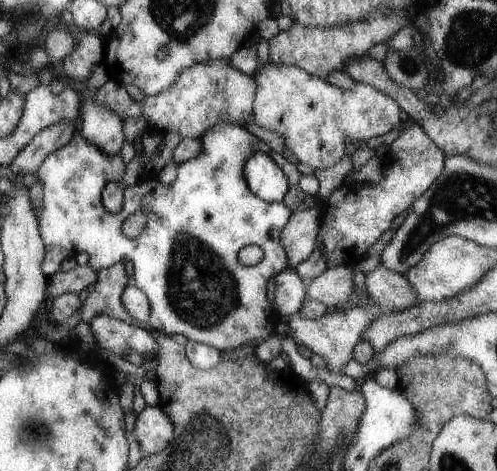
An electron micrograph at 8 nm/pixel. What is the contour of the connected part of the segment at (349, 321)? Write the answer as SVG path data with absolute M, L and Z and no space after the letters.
M368 302L366 306L353 308L348 304L345 308L329 310L319 319L307 319L296 315L291 322L287 333L292 334L295 342L299 346L308 347L313 354L321 356L326 361L326 368L335 373L340 373L345 364L352 359L354 346L361 341L365 328L378 315L382 314L380 306Z

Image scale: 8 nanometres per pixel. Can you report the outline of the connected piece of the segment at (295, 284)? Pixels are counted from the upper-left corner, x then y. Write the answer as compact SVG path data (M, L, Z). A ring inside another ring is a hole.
M284 269L276 275L274 292L275 308L281 319L289 322L290 314L297 314L304 304L304 294L307 289L295 269Z

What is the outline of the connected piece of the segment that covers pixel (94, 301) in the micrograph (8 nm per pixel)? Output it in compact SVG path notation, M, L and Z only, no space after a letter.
M120 262L97 272L94 291L76 312L82 321L89 323L95 316L106 315L132 325L132 318L121 301L123 290L133 281L124 266Z

